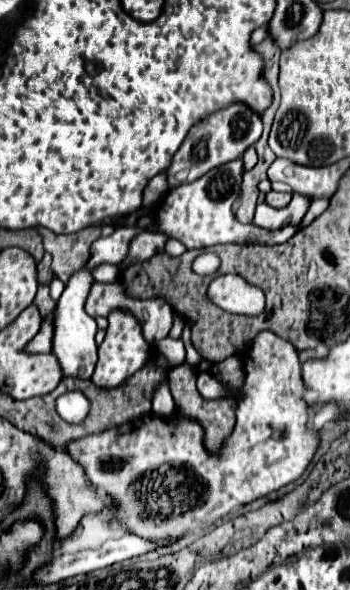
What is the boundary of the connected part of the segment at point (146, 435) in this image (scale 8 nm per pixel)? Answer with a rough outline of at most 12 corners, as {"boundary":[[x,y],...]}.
{"boundary":[[273,331],[241,359],[217,453],[197,419],[153,413],[67,443],[119,523],[195,535],[303,475],[295,347]]}

